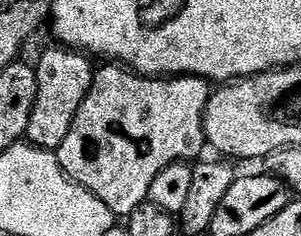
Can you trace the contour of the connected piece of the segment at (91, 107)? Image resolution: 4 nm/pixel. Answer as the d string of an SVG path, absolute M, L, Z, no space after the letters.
M116 61L109 62L104 66L108 67L97 66L95 68L92 84L90 85L90 93L86 93L86 101L82 101L82 109L78 109L78 117L74 117L74 125L70 125L70 133L66 137L66 141L62 141L62 145L54 154L58 162L60 162L60 167L64 171L64 174L69 179L73 179L77 185L86 188L90 193L94 193L94 197L101 199L112 210L113 216L127 217L134 209L138 209L138 205L145 203L150 193L150 185L154 185L154 177L158 177L158 173L162 173L162 169L166 169L171 163L196 161L203 156L200 154L206 151L204 114L206 113L208 102L212 97L214 87L209 80L199 79L196 75L153 77L150 75L139 75L136 71Z

